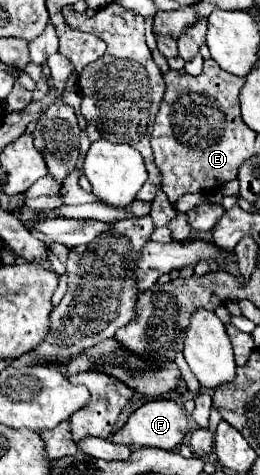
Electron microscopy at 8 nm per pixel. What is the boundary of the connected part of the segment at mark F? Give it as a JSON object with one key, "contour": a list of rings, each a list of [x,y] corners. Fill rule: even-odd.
{"contour":[[[148,401],[142,407],[138,407],[126,421],[126,425],[112,437],[114,443],[122,443],[122,445],[140,445],[140,447],[160,447],[166,451],[176,449],[184,437],[188,433],[188,419],[186,413],[180,405],[176,405],[174,401]]]}

